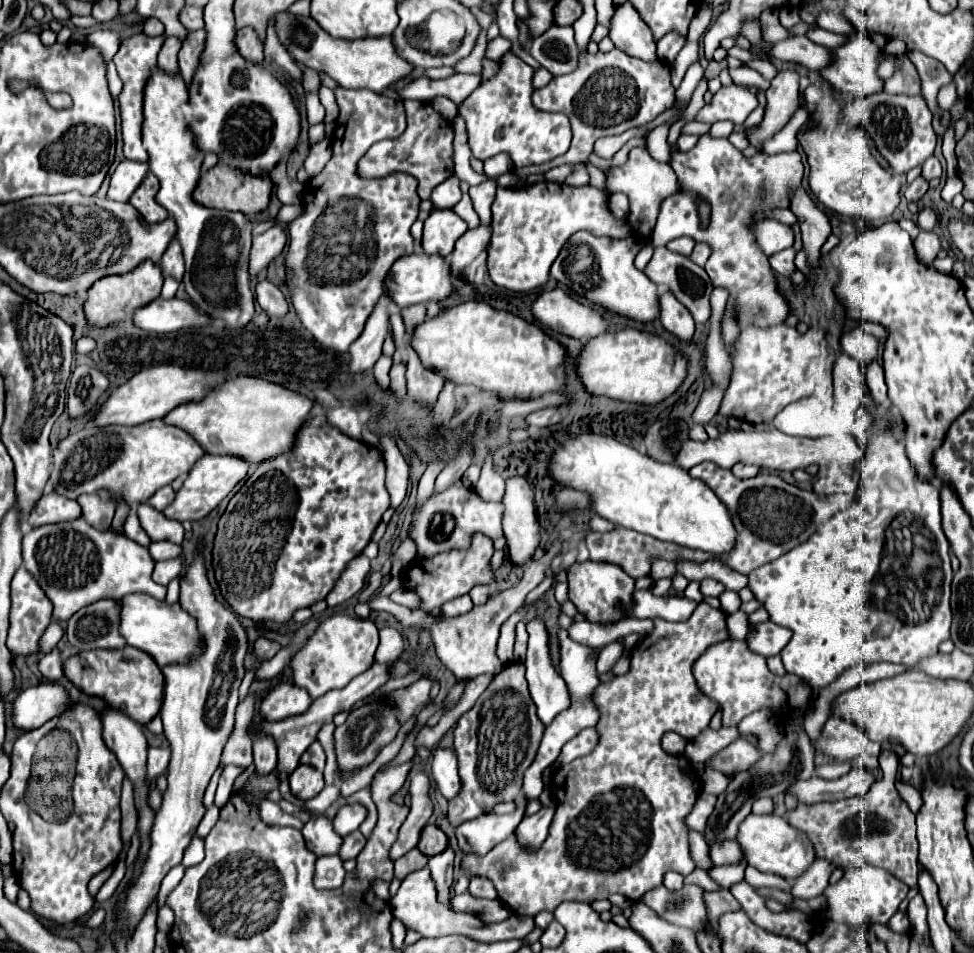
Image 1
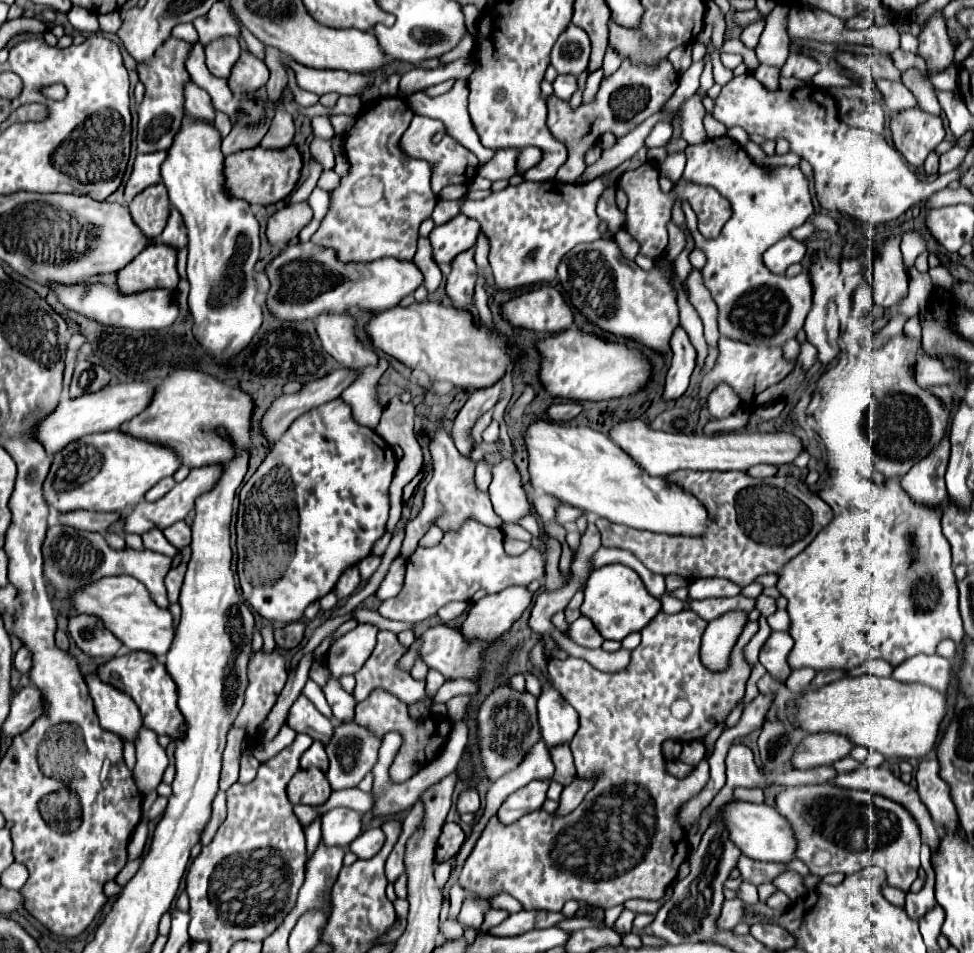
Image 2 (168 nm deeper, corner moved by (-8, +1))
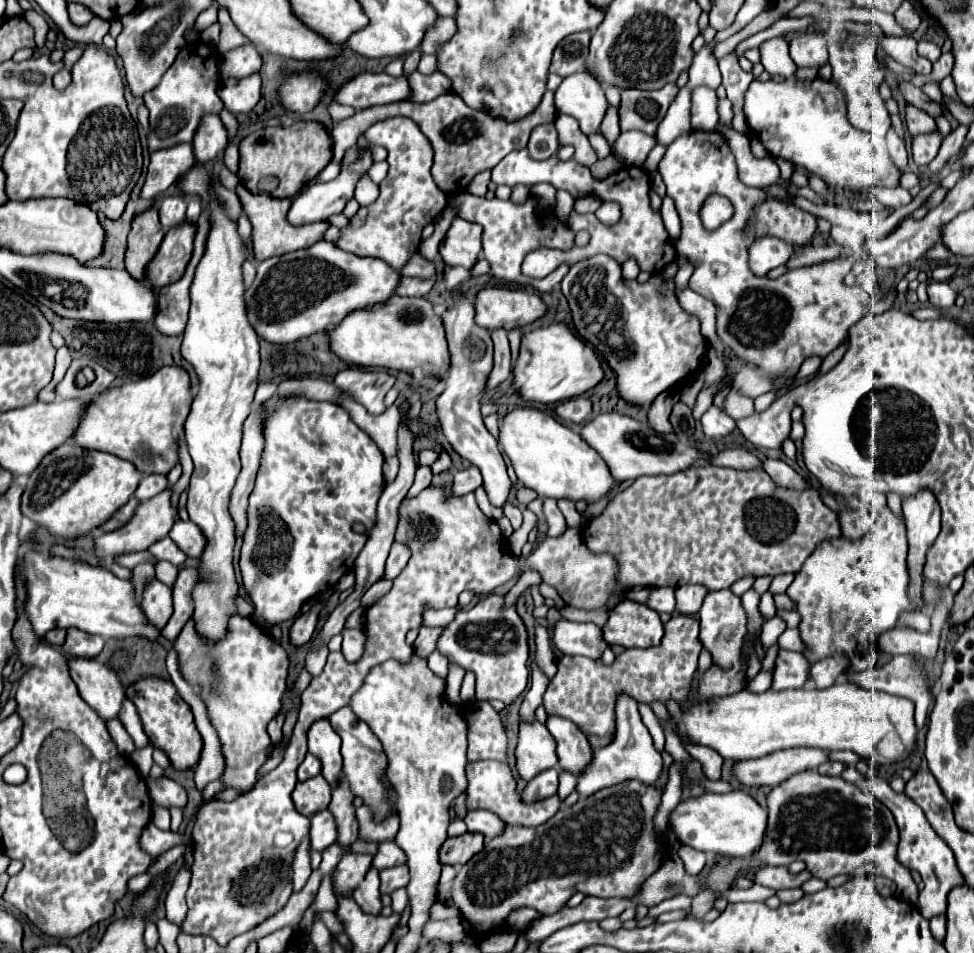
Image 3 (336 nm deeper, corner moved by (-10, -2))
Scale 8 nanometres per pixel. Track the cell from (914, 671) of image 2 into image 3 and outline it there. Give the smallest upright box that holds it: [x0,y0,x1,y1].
[846,656,932,730]

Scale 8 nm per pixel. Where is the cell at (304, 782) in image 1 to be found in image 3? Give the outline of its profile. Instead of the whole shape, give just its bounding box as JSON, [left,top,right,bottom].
[292,776,332,816]

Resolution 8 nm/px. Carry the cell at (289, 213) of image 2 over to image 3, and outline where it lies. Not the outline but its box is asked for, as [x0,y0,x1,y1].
[288,146,372,226]

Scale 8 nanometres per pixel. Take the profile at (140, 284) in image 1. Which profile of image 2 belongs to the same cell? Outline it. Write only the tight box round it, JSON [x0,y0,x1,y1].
[116,245,176,293]

